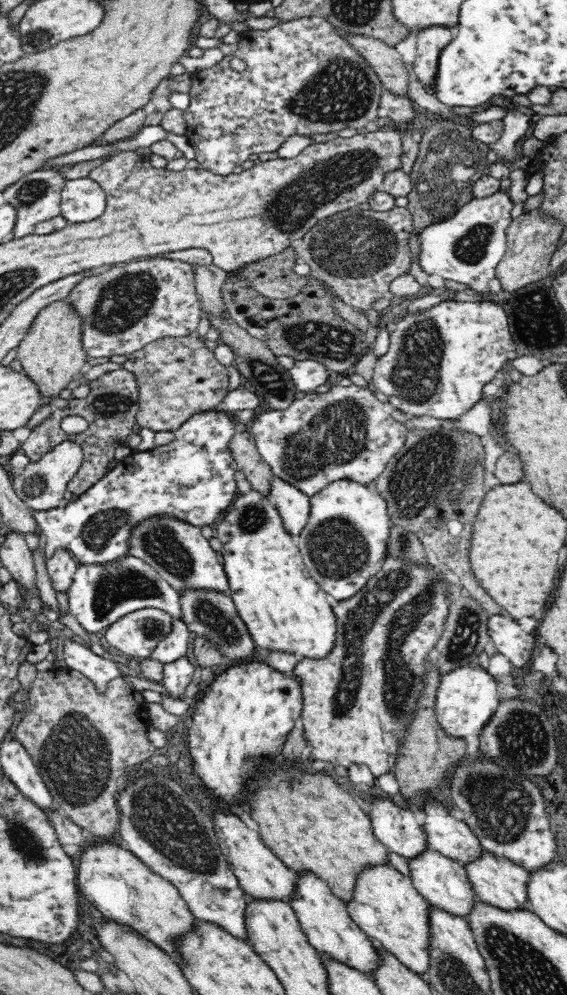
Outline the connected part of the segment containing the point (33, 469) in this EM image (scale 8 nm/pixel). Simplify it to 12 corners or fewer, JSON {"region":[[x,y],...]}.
{"region":[[65,440],[12,475],[30,510],[65,503],[83,459]]}

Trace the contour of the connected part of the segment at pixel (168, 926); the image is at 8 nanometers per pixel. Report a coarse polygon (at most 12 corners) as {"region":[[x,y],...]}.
{"region":[[90,843],[78,888],[174,960],[194,931],[179,891],[132,851]]}

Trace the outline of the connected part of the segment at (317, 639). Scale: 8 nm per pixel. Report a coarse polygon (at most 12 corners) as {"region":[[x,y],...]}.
{"region":[[238,493],[216,528],[255,645],[321,659],[333,602],[276,505]]}

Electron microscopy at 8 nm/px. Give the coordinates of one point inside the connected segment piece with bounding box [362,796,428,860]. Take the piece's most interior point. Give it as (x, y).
(396, 827)

